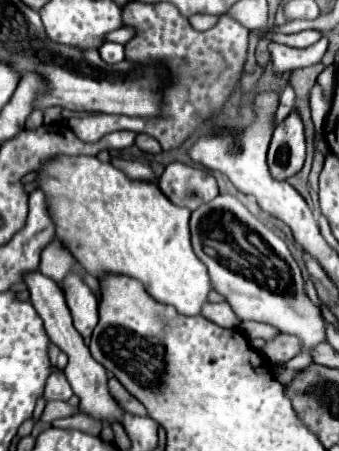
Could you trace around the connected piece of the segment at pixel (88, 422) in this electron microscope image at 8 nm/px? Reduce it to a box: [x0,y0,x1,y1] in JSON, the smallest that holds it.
[52,412,102,434]

